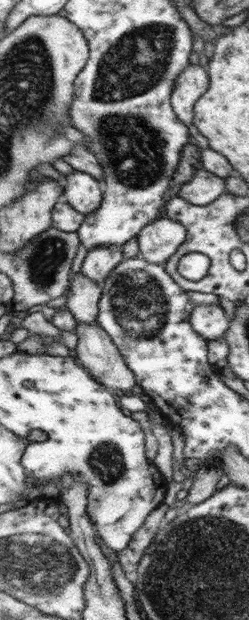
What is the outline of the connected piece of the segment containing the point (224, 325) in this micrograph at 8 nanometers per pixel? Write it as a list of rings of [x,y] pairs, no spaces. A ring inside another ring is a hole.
[[[197,305],[192,310],[190,323],[195,332],[198,332],[208,342],[224,338],[229,328],[230,319],[220,305]]]

